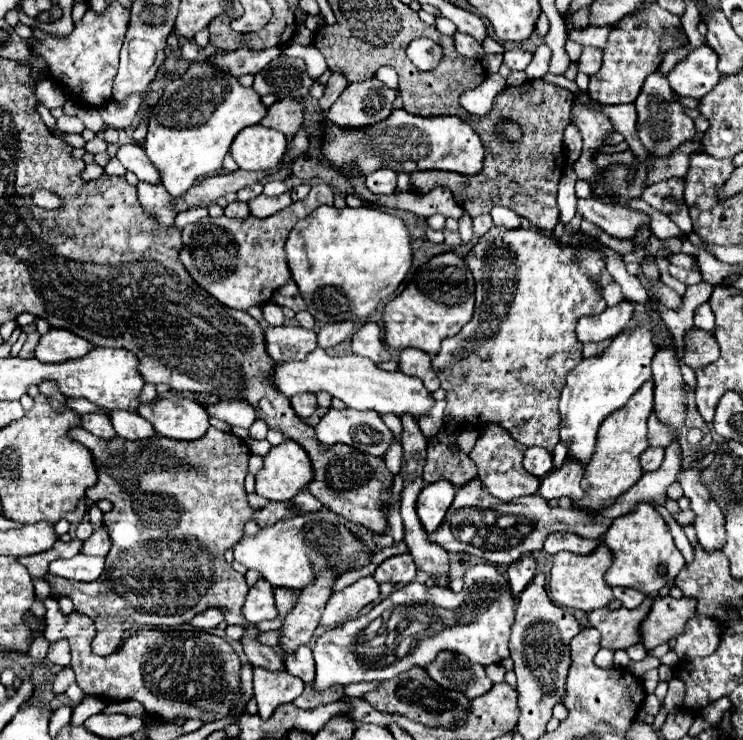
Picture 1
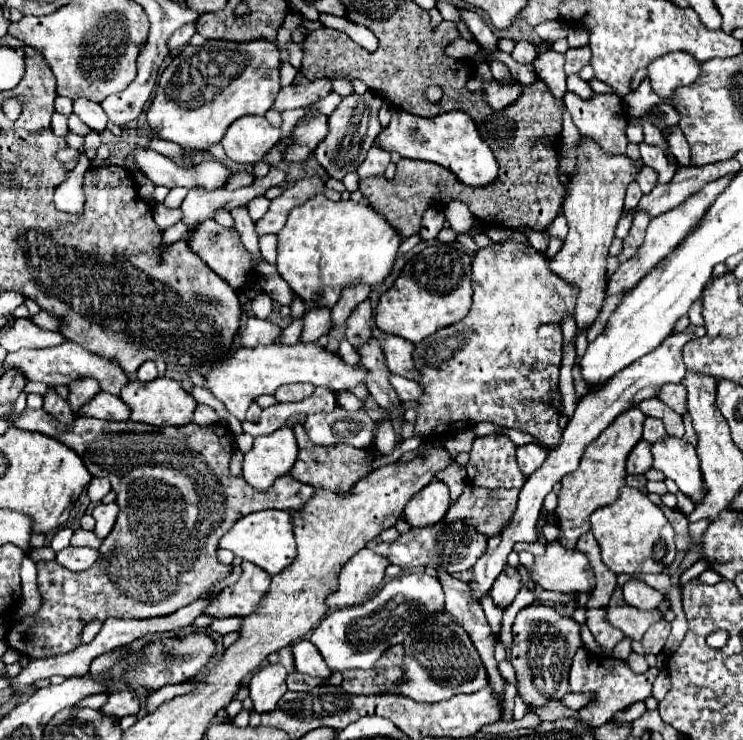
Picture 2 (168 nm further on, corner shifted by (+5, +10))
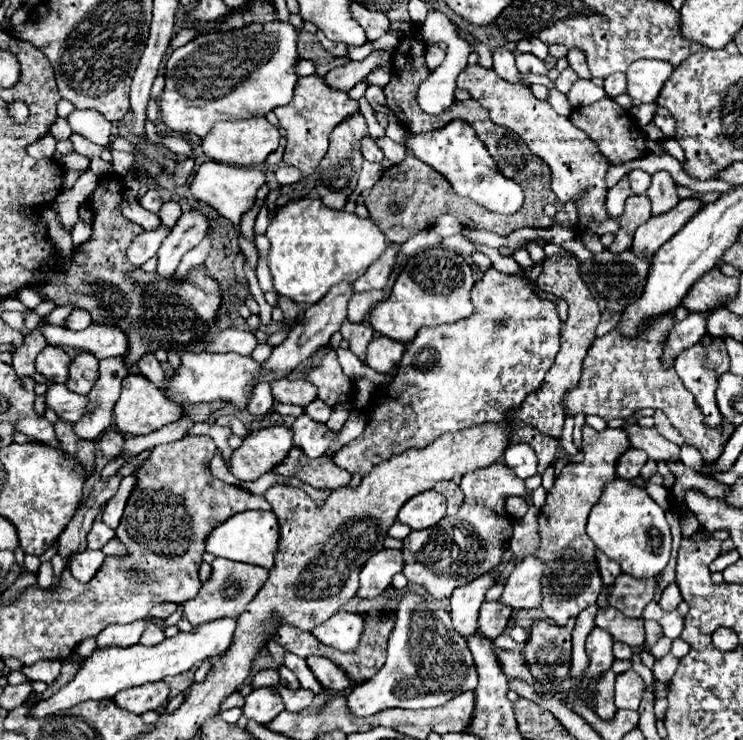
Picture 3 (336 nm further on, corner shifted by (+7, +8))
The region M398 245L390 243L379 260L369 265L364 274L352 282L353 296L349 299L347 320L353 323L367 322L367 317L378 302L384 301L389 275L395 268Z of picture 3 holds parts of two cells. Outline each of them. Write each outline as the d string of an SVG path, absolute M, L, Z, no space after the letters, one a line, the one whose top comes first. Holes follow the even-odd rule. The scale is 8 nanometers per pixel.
M390 243L382 253L379 260L369 265L364 274L352 282L352 289L354 293L364 292L374 289L386 289L389 275L395 268L396 255L398 254L398 245Z
M374 289L353 293L349 299L347 320L353 323L367 322L367 317L378 302L384 301L384 289Z

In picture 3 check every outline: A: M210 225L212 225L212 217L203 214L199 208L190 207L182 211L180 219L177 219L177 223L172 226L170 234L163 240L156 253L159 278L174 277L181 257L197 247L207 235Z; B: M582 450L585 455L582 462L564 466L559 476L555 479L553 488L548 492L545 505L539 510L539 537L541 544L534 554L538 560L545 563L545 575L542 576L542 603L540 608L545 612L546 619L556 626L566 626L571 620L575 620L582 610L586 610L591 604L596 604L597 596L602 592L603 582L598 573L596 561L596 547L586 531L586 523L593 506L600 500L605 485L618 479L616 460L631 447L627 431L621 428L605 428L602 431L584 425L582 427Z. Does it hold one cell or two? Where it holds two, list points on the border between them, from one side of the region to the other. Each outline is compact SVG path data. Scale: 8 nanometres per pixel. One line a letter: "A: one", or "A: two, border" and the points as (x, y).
A: one
B: one

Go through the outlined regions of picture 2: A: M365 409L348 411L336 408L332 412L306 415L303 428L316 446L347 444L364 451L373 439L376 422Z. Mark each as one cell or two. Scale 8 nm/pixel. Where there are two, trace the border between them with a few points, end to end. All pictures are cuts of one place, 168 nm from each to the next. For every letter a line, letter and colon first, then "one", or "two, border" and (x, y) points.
A: one

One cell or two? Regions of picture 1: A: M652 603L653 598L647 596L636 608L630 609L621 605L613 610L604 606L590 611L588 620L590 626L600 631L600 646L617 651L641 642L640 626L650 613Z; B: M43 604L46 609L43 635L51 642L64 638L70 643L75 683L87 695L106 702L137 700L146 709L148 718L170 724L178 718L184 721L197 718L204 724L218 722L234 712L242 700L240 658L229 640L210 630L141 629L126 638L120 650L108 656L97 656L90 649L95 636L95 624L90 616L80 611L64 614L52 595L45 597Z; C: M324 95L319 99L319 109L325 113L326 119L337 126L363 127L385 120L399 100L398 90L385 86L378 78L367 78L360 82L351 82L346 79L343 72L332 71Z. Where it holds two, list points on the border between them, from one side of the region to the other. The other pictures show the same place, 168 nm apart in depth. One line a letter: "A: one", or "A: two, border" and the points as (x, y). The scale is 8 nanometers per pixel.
A: one
B: one
C: two, border (348, 82), (337, 97), (324, 112)

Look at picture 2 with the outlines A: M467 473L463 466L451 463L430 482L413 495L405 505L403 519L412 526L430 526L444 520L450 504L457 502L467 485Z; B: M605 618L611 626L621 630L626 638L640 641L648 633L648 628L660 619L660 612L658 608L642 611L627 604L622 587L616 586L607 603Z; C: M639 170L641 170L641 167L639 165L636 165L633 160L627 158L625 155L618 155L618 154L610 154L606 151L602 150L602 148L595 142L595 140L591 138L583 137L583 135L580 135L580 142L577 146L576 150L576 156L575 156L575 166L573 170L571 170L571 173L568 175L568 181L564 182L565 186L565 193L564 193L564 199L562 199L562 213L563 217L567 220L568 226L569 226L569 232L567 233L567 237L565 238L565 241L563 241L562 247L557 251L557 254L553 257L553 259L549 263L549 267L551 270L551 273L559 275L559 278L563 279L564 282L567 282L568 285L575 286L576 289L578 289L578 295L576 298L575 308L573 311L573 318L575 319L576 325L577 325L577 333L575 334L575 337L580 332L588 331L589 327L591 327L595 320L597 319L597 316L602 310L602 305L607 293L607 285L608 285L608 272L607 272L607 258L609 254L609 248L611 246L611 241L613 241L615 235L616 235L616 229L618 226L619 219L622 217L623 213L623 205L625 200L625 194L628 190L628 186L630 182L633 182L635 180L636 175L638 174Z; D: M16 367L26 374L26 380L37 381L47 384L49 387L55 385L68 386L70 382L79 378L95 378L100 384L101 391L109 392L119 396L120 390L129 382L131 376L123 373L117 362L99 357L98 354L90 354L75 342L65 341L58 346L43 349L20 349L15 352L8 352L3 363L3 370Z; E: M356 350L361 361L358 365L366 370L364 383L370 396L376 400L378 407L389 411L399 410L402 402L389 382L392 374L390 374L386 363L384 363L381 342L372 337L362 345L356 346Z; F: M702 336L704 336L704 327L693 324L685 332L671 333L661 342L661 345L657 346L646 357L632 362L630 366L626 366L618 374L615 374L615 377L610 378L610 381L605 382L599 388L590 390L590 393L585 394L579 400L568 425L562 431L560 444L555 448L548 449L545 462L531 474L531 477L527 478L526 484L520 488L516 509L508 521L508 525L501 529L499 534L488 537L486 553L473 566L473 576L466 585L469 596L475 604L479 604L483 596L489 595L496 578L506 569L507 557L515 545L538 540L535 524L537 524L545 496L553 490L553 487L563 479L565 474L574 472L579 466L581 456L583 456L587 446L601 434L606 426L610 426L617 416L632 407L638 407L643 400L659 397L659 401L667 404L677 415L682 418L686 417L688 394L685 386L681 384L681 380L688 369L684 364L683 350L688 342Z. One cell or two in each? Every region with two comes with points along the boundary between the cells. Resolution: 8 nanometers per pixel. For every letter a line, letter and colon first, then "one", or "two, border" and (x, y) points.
A: two, border (435, 479), (438, 479), (447, 487), (449, 499), (452, 502)
B: one
C: one
D: one
E: one
F: two, border (680, 382), (664, 383), (658, 389), (657, 396)

